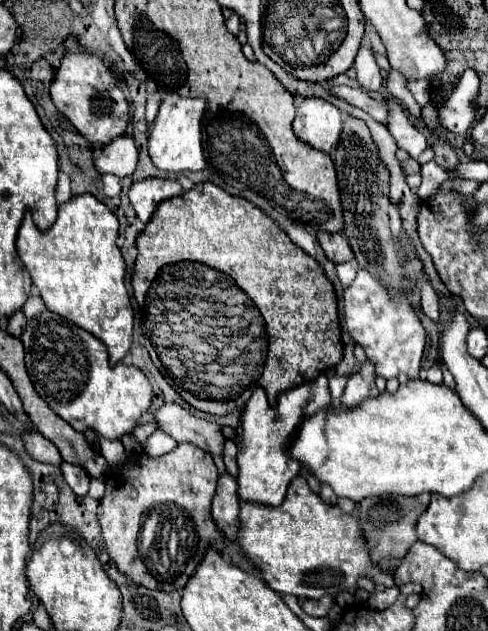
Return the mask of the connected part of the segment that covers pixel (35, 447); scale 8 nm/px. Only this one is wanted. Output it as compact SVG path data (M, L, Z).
M29 432L23 436L25 440L25 446L27 446L27 452L39 460L39 462L45 462L45 464L55 464L55 466L61 466L63 464L63 456L59 454L57 446L47 440L45 436L41 436L39 432Z

